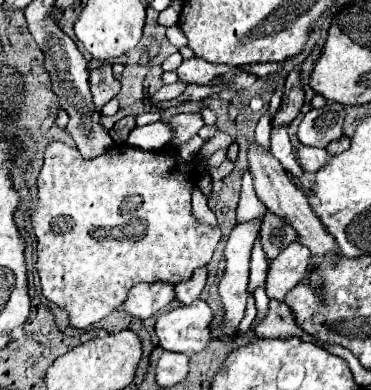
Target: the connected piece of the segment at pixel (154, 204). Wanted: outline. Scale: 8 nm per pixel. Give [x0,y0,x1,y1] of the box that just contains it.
[32,114,220,328]

